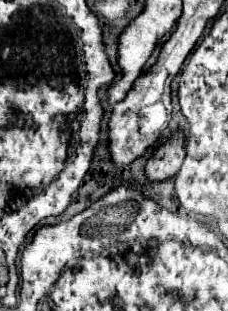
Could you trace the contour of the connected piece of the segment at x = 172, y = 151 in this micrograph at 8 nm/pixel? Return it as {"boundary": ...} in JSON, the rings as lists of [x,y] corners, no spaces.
{"boundary":[[[174,137],[170,143],[158,147],[146,163],[146,179],[160,183],[174,177],[184,161],[182,139]]]}

